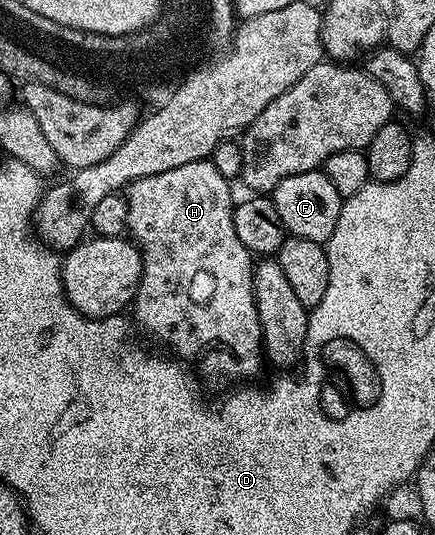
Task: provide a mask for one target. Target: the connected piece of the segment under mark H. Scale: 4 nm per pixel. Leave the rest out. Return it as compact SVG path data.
M210 158L188 162L188 166L176 166L176 170L164 170L164 174L152 174L126 185L126 232L142 251L142 277L134 295L132 320L139 329L150 332L152 339L167 344L179 361L189 362L203 377L246 382L264 365L262 327L254 297L256 260L244 242L236 238L236 200L230 197L230 188L231 181L216 170Z

